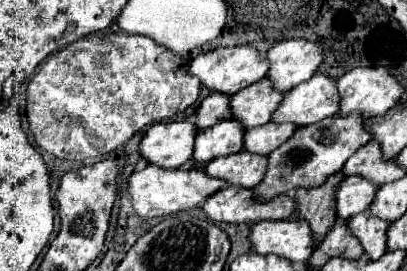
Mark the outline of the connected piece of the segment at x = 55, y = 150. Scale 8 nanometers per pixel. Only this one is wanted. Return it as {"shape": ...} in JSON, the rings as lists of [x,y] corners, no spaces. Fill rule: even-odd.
{"shape":[[[90,34],[68,44],[40,66],[26,90],[26,118],[42,150],[64,160],[84,160],[114,152],[144,126],[184,112],[198,100],[200,88],[202,82],[188,72],[186,60],[146,36]]]}

